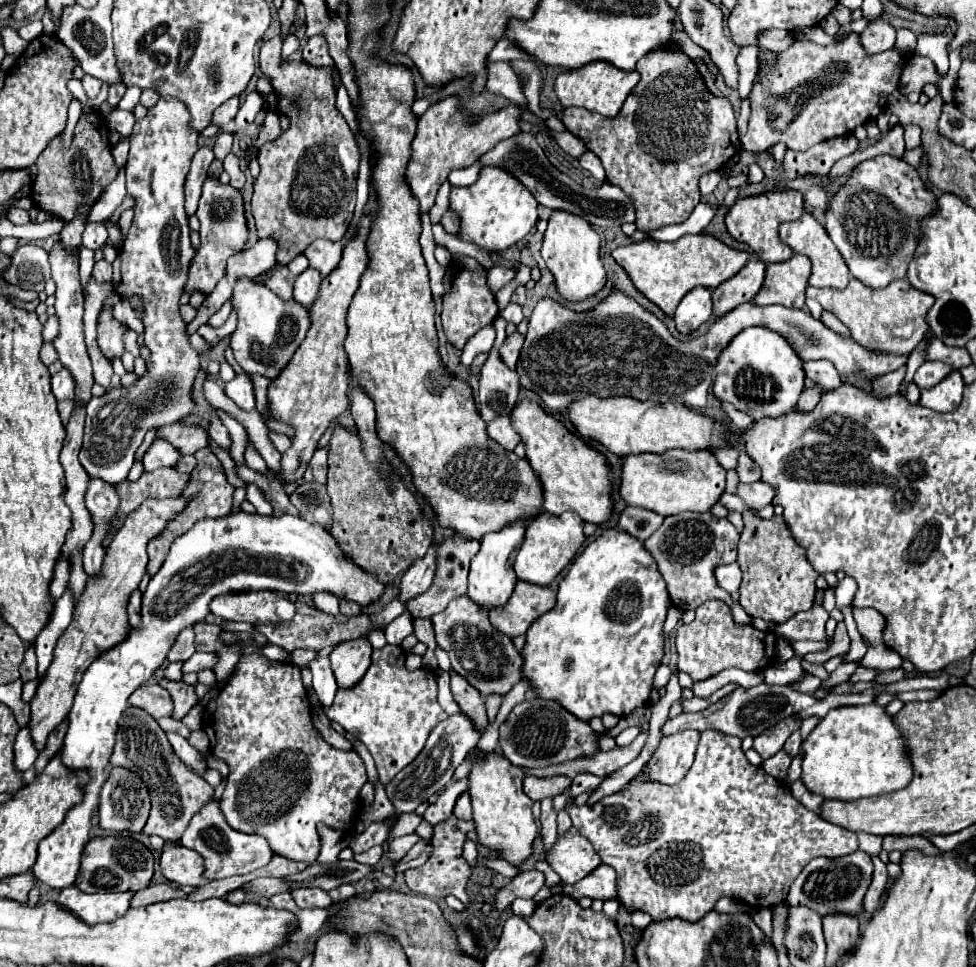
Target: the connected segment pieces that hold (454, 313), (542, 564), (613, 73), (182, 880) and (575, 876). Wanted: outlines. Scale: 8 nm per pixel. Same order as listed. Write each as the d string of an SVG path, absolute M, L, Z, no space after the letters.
M455 271L453 273L453 289L451 289L451 293L447 293L443 297L443 313L441 313L443 331L445 331L445 337L449 339L449 343L457 349L463 349L467 339L471 339L479 329L491 325L499 313L497 301L485 281L487 281L485 271L481 271L481 273Z
M541 511L525 531L525 541L515 557L515 573L521 581L533 583L533 585L549 585L561 571L567 567L573 557L577 555L579 547L583 545L583 521L575 513L563 513L563 515L551 515L547 511Z
M595 61L585 65L583 69L565 71L555 81L555 93L563 107L585 107L589 111L597 111L605 117L615 117L625 103L627 95L639 83L639 71L623 73L623 69L615 69L615 65L607 65L605 61Z
M167 841L159 865L163 875L181 887L201 887L207 883L207 879L203 879L203 857L181 843Z
M571 829L567 835L557 839L555 847L547 855L547 861L565 885L575 885L601 865L599 855L591 843L577 833L577 829Z

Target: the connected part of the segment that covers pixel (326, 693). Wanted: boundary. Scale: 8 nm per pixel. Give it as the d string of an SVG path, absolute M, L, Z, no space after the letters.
M315 657L309 663L309 669L313 673L313 689L321 701L321 707L329 709L337 691L337 683L329 665L329 657Z

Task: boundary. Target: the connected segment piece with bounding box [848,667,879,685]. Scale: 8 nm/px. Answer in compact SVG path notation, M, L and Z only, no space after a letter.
M859 668L849 679L848 683L857 683L860 681L867 682L874 680L879 675L879 672L869 668Z

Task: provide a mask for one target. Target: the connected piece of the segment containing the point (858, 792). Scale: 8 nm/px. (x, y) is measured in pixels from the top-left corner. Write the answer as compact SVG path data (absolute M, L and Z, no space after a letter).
M843 705L831 709L811 735L801 743L803 773L801 781L811 791L825 799L857 801L903 789L913 773L907 753L903 751L899 729L883 707L871 705Z

